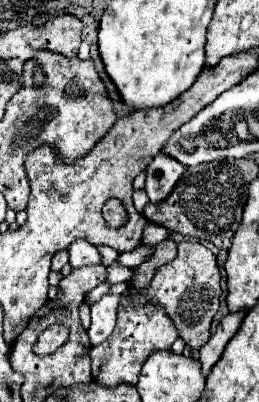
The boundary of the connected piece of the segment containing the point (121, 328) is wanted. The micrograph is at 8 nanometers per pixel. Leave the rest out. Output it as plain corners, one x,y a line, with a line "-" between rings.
127,292
121,296
121,308
117,316
115,332
111,334
111,340
91,348
91,374
93,380
101,386
119,386
119,384
131,384
135,386
139,380
139,372
143,362
157,350
169,350
171,344
179,338
171,318
155,304
145,304
143,308
135,308
131,304
131,298
127,298

